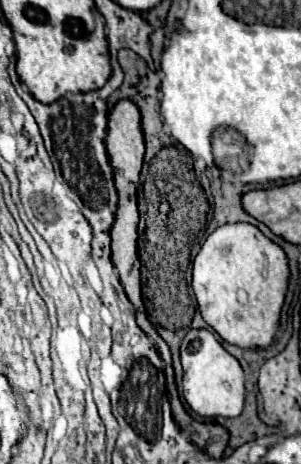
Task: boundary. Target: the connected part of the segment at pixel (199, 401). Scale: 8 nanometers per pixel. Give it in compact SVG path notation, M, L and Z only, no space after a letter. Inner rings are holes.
M188 330L188 334L182 340L182 346L180 346L180 358L182 358L182 370L184 370L182 392L184 392L188 406L198 416L202 416L202 418L218 418L218 416L236 418L236 416L240 416L240 412L244 408L244 370L242 370L240 362L222 348L218 338L210 330Z

